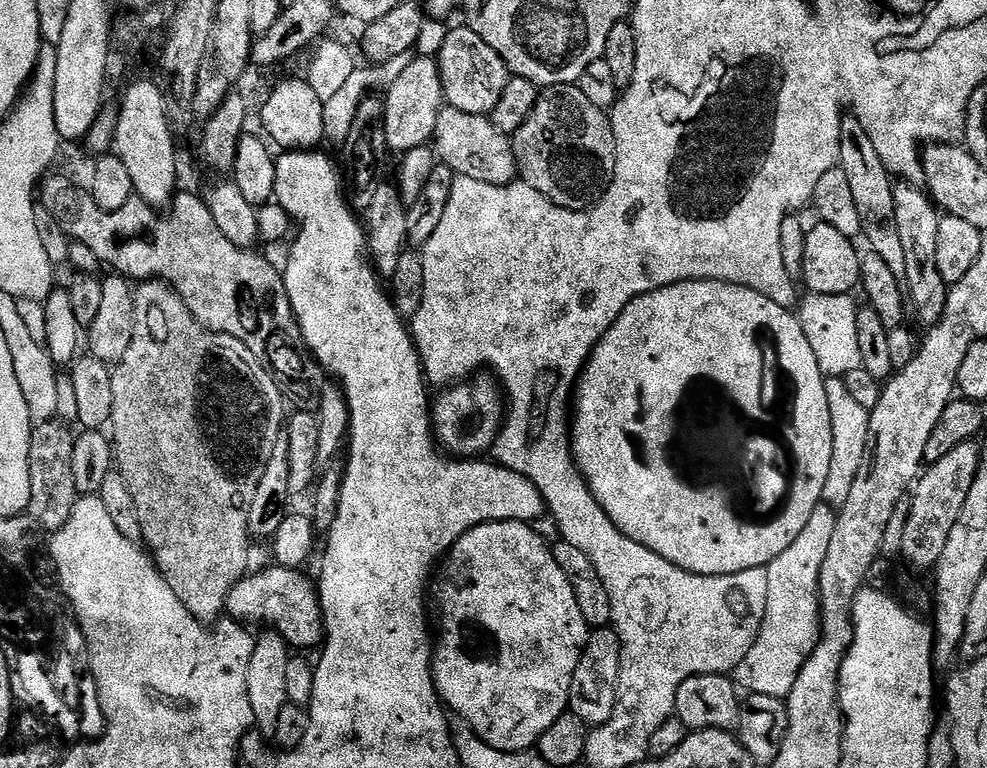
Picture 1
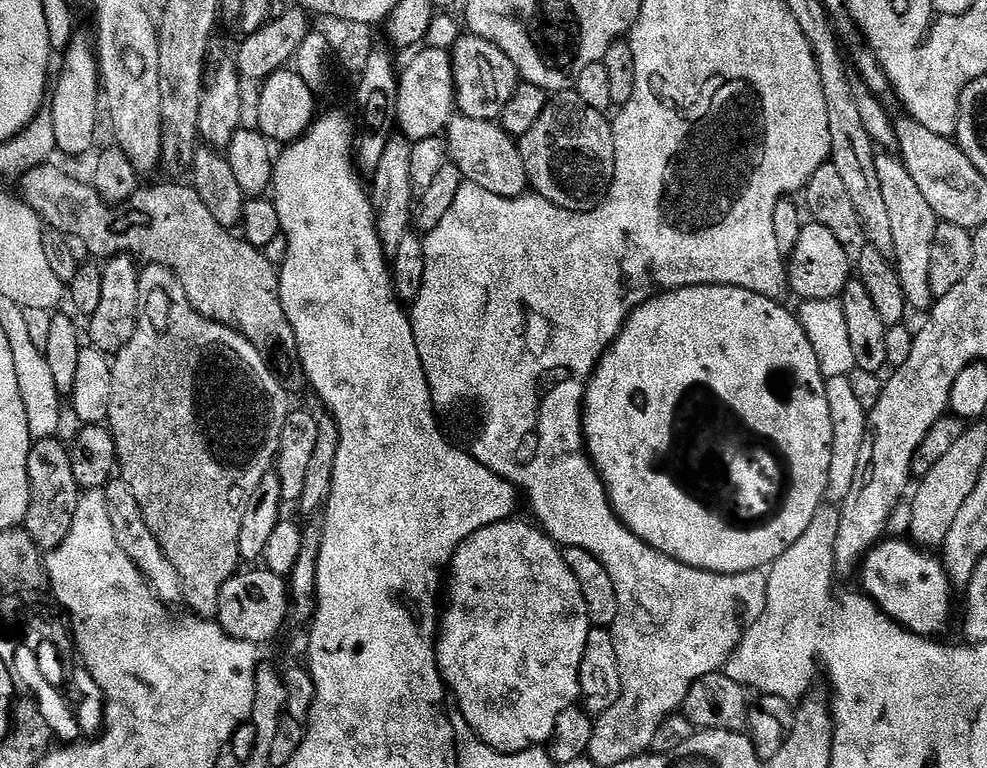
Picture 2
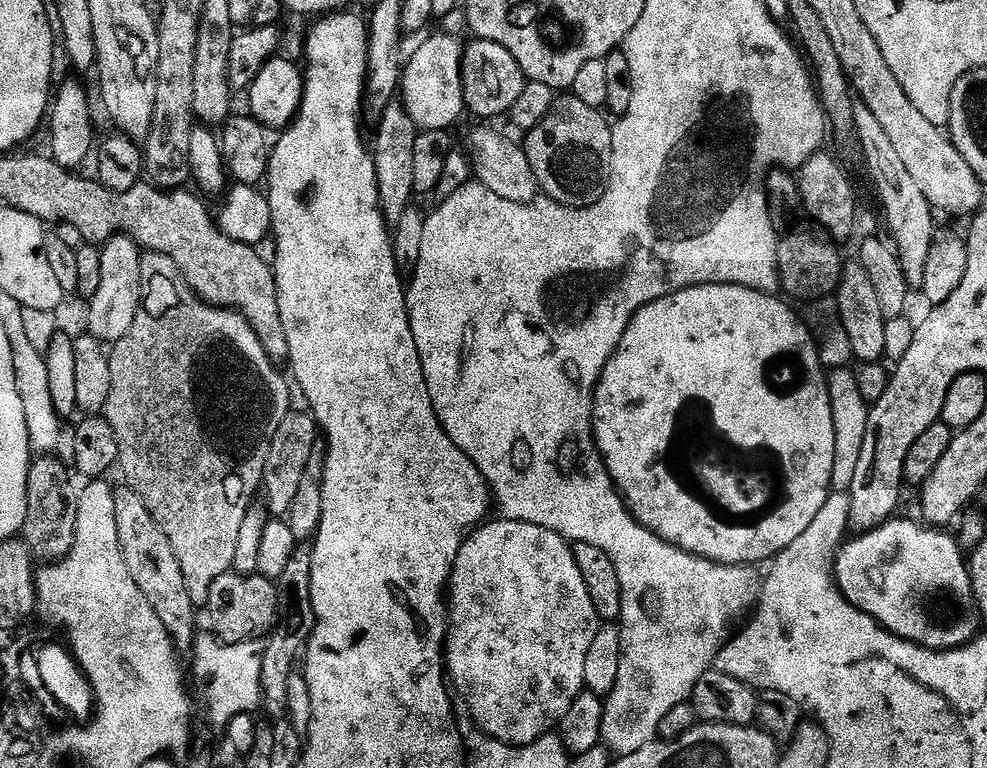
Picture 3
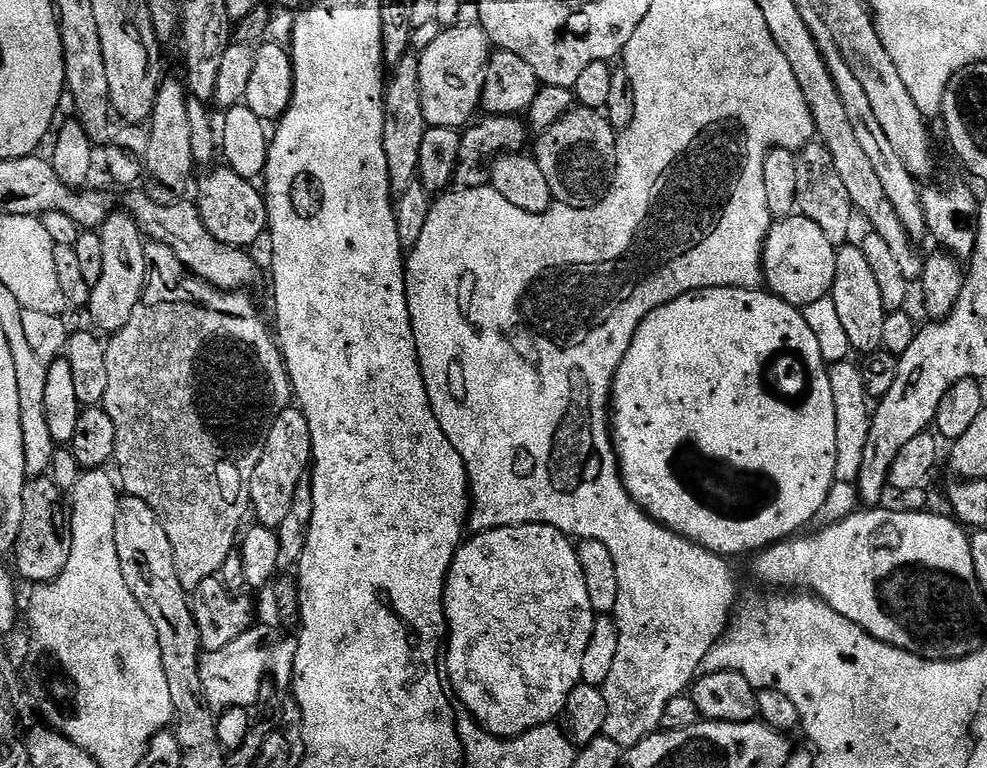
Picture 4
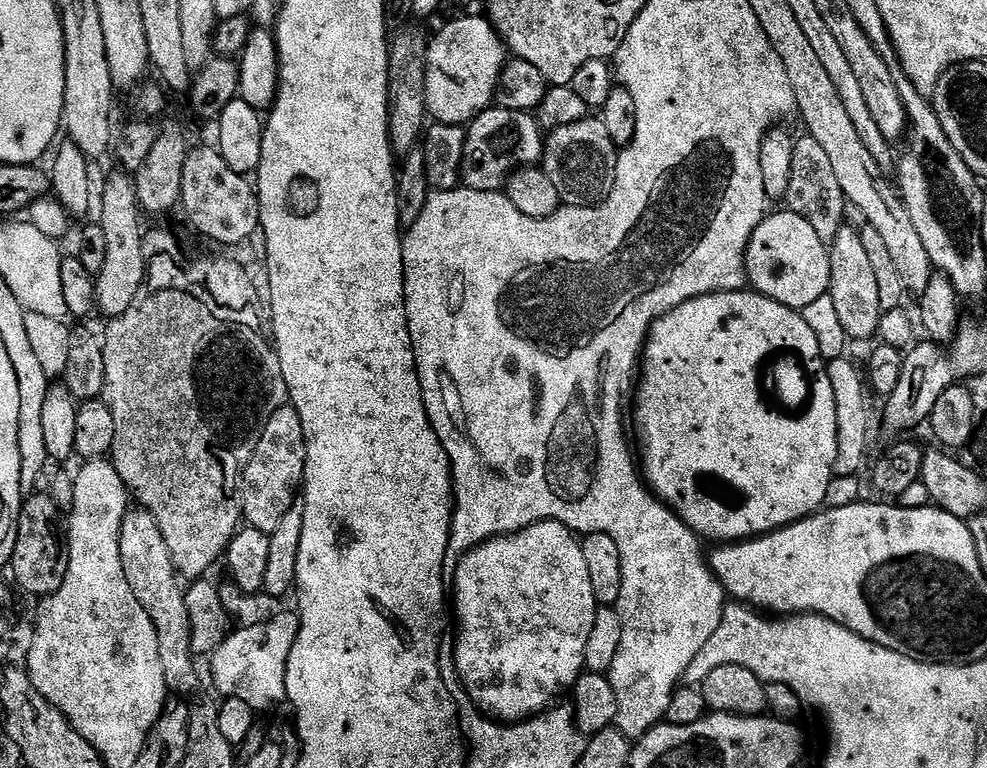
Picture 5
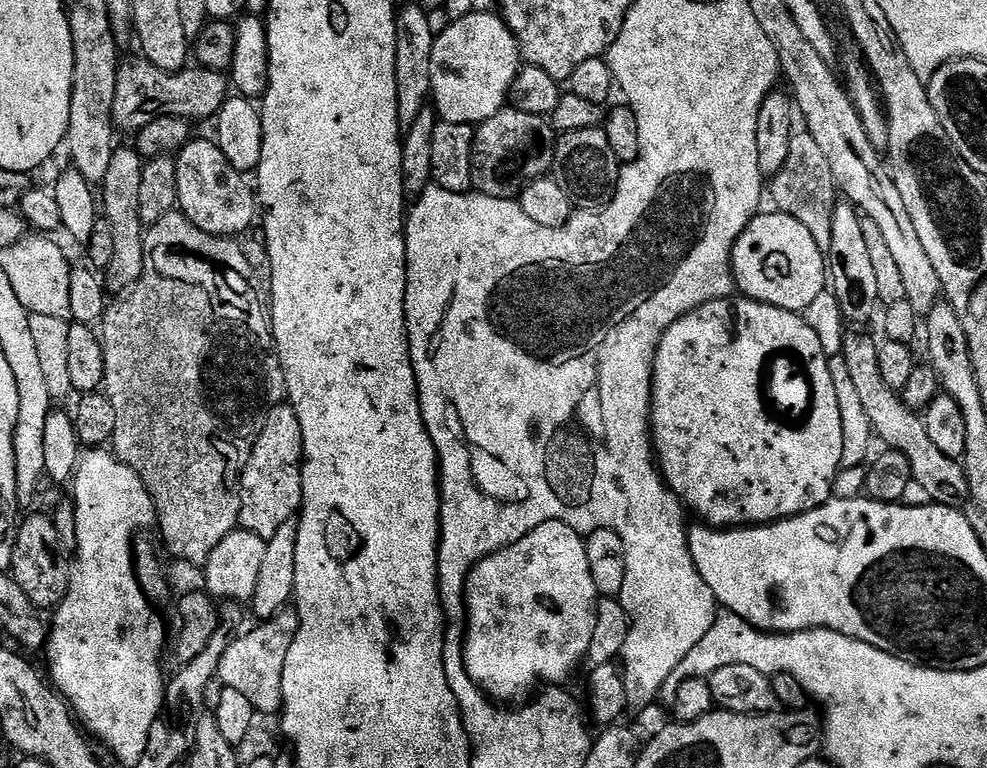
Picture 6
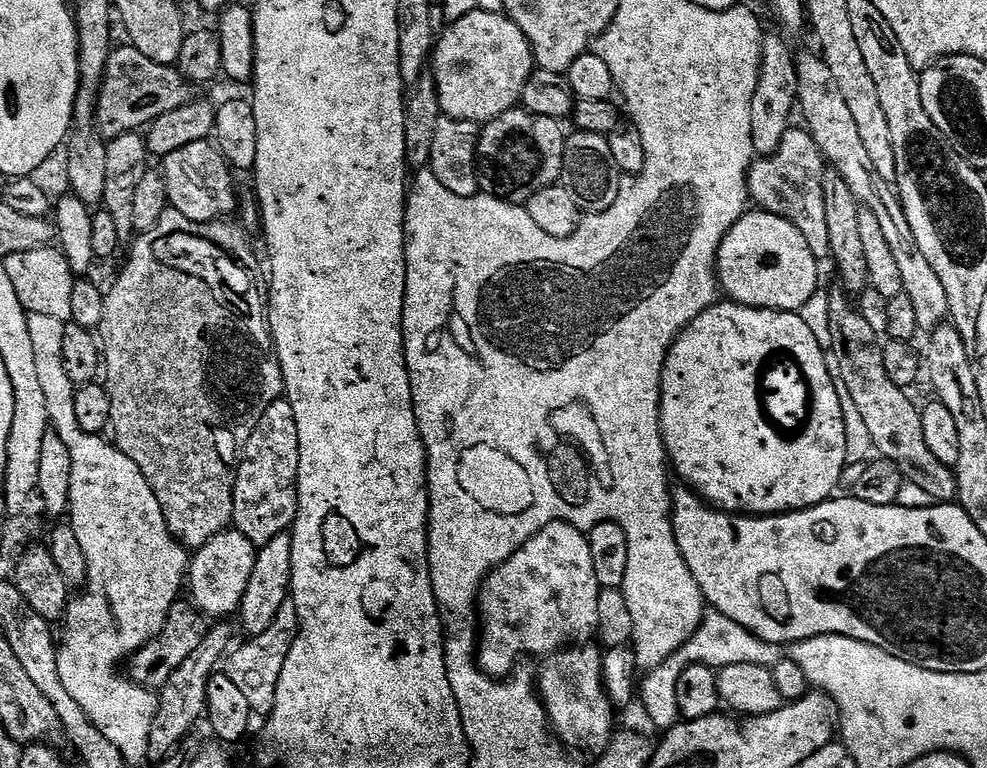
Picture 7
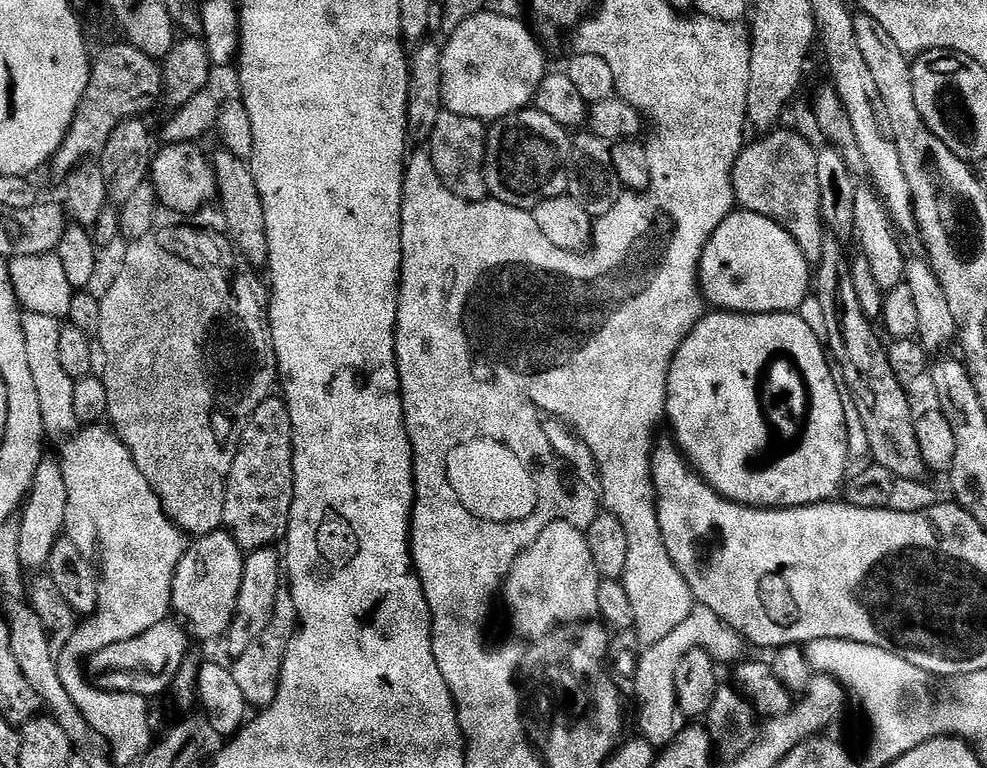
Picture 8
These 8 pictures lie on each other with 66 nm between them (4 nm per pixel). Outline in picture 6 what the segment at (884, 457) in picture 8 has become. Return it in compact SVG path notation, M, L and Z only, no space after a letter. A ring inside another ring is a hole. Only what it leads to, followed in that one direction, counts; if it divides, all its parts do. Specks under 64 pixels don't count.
M852 330L843 337L842 355L846 362L846 370L850 373L850 379L854 382L856 393L866 410L866 418L870 418L872 431L884 443L885 449L900 452L910 462L912 480L918 482L930 494L931 503L945 504L947 508L955 508L963 505L966 500L966 476L964 465L960 460L952 460L926 434L926 426L919 415L916 416L911 407L905 404L903 399L894 389L888 388L882 380L878 368L877 345L872 344L868 336L859 336L859 331Z

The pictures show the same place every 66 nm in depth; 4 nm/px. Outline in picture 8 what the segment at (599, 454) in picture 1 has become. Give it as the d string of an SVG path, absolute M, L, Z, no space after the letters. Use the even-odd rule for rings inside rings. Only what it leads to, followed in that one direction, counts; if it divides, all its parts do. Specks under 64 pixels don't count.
M709 311L694 326L689 336L684 337L678 354L668 375L667 423L672 423L674 443L684 454L684 459L710 487L736 504L747 504L749 508L804 508L808 504L823 504L841 491L845 483L844 475L848 469L848 431L846 414L842 411L842 388L834 382L834 374L828 365L830 356L825 345L802 322L796 312L722 312Z

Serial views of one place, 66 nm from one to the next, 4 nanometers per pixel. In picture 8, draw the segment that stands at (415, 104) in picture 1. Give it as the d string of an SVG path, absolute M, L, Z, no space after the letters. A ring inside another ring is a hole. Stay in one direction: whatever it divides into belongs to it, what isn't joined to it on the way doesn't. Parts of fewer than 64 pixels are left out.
M481 10L476 16L466 18L466 22L462 22L462 26L458 26L447 37L448 41L443 41L442 47L442 98L444 99L444 107L454 114L462 114L462 118L478 118L485 122L495 122L506 118L515 112L522 112L535 101L538 86L544 81L546 75L546 67L544 68L544 52L540 49L540 44L536 41L536 36L521 21L522 19L515 16L506 17L498 14Z

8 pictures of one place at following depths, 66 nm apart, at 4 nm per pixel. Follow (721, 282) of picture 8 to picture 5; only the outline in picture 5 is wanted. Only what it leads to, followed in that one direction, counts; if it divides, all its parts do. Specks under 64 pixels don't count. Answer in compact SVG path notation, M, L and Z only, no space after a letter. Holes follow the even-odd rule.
M787 210L776 212L773 216L772 213L765 215L763 222L754 230L747 250L744 251L744 270L748 274L748 284L755 291L782 306L803 310L806 306L810 306L810 302L829 295L832 279L830 278L828 250L829 245L824 244L822 238L818 238L814 226L810 226L806 218Z

